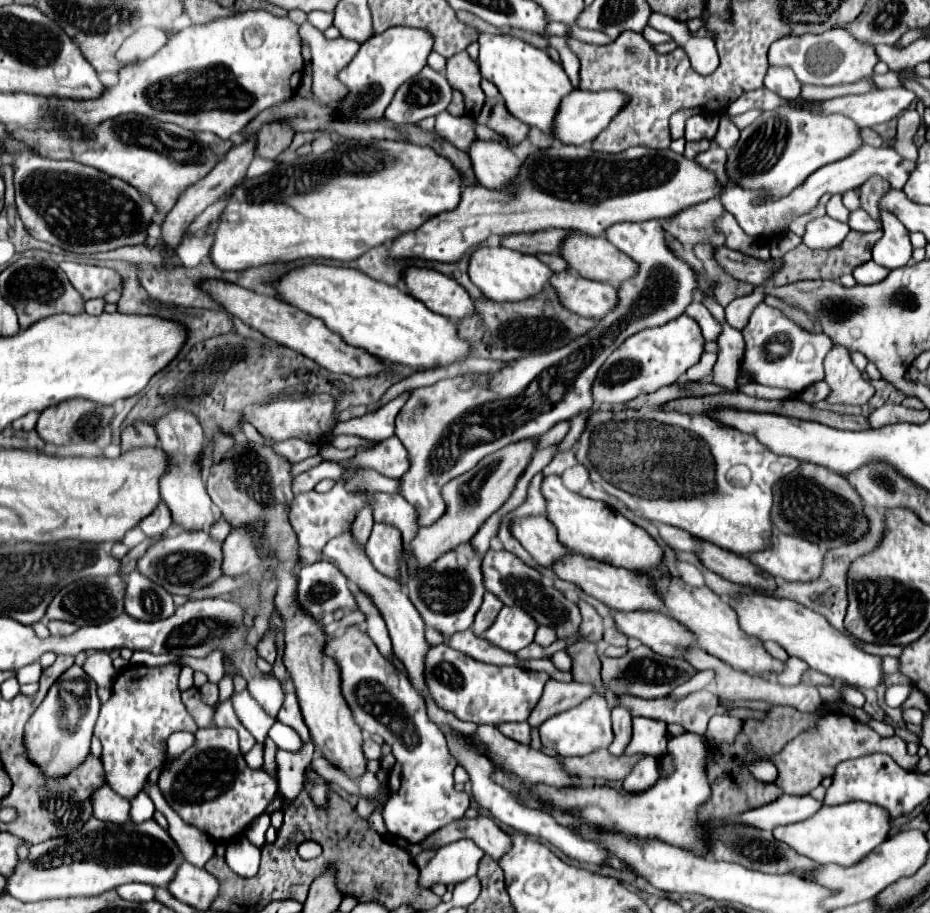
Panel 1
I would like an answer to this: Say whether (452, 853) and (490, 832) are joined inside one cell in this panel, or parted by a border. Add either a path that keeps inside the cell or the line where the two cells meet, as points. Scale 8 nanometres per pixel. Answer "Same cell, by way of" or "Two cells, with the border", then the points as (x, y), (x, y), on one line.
Two cells, with the border (438, 847), (446, 846), (460, 839), (471, 839), (483, 850), (484, 854)

